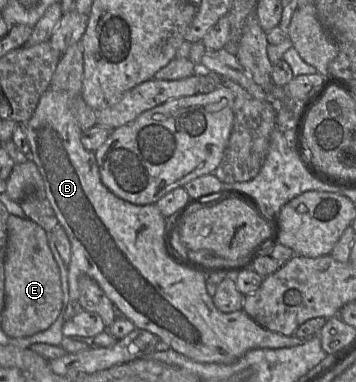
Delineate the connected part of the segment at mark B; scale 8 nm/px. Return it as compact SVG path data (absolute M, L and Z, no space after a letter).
M49 88L40 97L37 107L34 110L30 119L25 124L20 125L24 130L26 139L30 147L30 158L28 160L34 162L37 166L43 180L43 188L46 198L48 199L57 217L58 224L65 231L71 245L71 258L70 262L67 264L68 290L71 301L77 301L79 303L79 278L82 275L87 275L98 283L106 296L111 300L113 305L118 308L118 310L120 311L120 315L126 317L131 322L133 322L136 328L144 329L151 332L152 334L159 337L159 339L161 340L161 344L166 344L178 353L181 353L186 357L200 363L232 364L252 349L287 348L301 345L305 341L297 338L294 335L286 336L265 329L257 322L255 322L245 311L243 311L243 309L231 313L224 313L215 306L212 297L208 294L206 289L207 282L205 274L209 273L180 261L174 255L171 247L171 239L167 238L166 218L162 215L156 205L134 205L115 196L102 183L95 154L89 150L86 150L82 145L81 137L83 132L74 115L73 101L66 92L55 91Z

